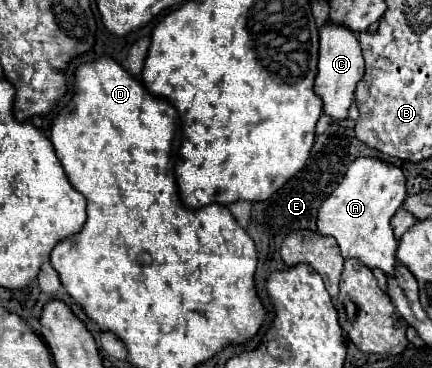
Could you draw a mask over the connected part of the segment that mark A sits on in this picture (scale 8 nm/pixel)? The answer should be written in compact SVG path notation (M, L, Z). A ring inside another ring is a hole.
M357 158L347 168L339 186L319 206L317 230L323 236L333 236L345 258L359 258L369 268L381 268L385 274L393 274L397 240L389 220L405 196L407 188L401 168L379 158Z

